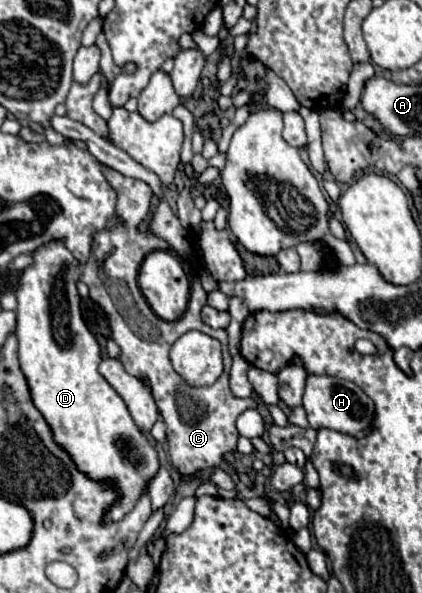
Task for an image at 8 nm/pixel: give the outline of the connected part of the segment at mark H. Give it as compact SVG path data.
M307 374L305 392L303 392L303 408L307 412L309 426L315 430L331 428L351 436L363 436L365 432L369 432L371 420L373 420L373 402L369 400L369 396L361 388L357 388L353 382L341 380L329 374Z

